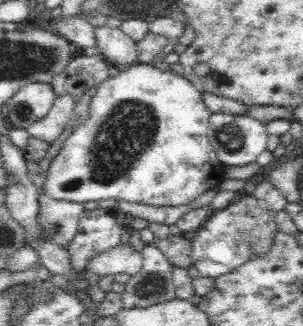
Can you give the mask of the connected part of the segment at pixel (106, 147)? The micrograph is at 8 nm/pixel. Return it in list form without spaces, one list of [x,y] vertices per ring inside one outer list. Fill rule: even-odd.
[[[134,63],[132,66],[120,68],[118,75],[108,77],[106,81],[100,83],[96,89],[89,106],[88,119],[80,125],[70,137],[58,157],[52,161],[50,169],[47,171],[47,178],[43,185],[43,190],[48,192],[54,199],[68,200],[76,203],[88,203],[88,201],[102,201],[102,199],[116,199],[130,201],[130,203],[144,203],[144,205],[186,205],[198,199],[202,193],[208,189],[217,187],[224,178],[225,166],[217,159],[214,149],[209,143],[207,128],[209,125],[210,111],[203,105],[201,93],[198,92],[190,81],[183,75],[175,75],[171,71],[159,71],[151,64]]]

